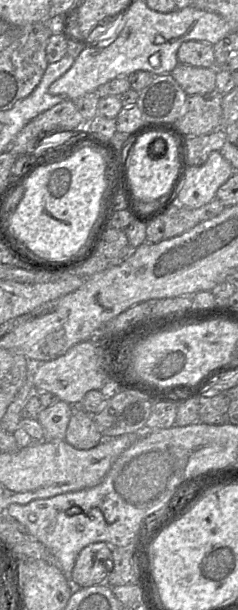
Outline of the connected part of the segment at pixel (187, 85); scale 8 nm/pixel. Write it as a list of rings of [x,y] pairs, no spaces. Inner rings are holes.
[[[179,63],[171,75],[188,96],[216,90],[217,70],[215,67],[197,67]]]

